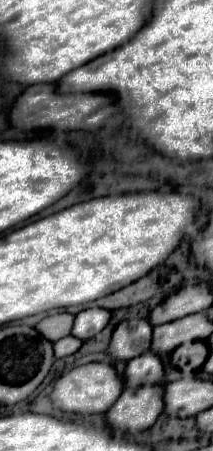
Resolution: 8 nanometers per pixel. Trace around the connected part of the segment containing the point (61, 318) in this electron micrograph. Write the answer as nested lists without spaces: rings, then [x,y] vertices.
[[[59,312],[59,314],[51,314],[47,318],[43,318],[37,324],[37,330],[51,342],[57,342],[59,338],[65,338],[67,334],[71,334],[73,328],[73,320],[75,316],[69,312]]]

